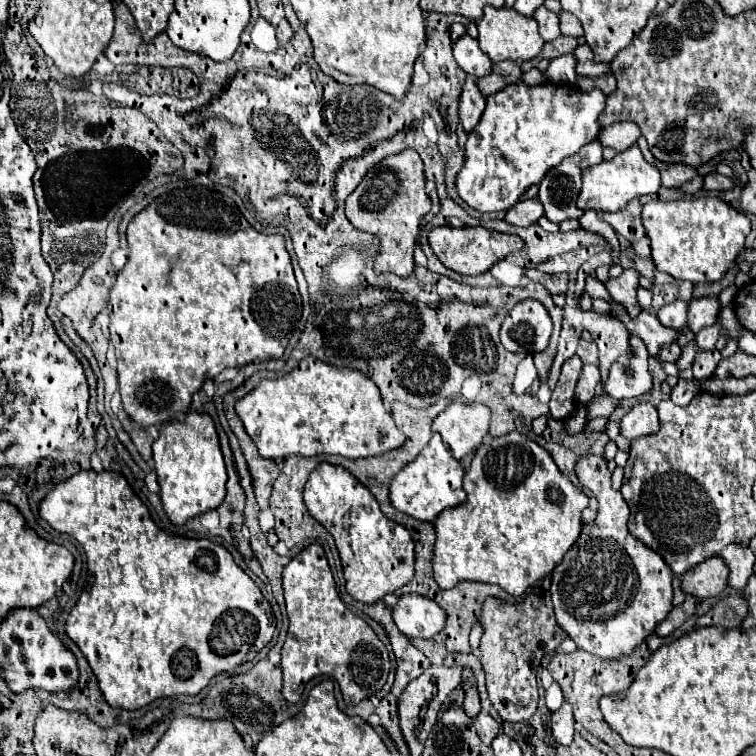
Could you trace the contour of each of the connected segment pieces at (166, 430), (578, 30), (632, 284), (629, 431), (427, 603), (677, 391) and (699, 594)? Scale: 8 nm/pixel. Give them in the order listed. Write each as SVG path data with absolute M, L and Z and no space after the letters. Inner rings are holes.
M188 413L184 423L170 423L160 429L160 437L152 445L154 469L160 483L160 499L168 519L184 525L188 519L216 509L224 501L224 485L228 481L224 457L220 451L214 419L208 413Z
M560 11L560 29L562 29L562 35L570 35L570 37L580 37L582 35L582 25L580 21L568 13L568 11Z
M624 269L620 277L616 279L608 279L604 285L610 291L610 295L624 305L624 309L628 311L628 307L636 307L636 291L640 287L640 273L636 269Z
M652 403L634 405L630 413L622 417L622 423L620 423L620 435L624 435L626 439L650 435L650 433L656 433L656 429L660 429L660 421L658 421L656 407Z
M410 593L398 599L398 605L392 609L392 617L406 637L430 639L442 631L448 615L440 605L436 605L436 601Z
M678 379L678 385L672 389L670 399L678 405L688 405L692 401L692 397L696 395L698 383L696 381L686 381L686 379Z
M710 557L708 561L692 567L682 575L684 593L696 599L718 597L728 587L728 565L722 557Z

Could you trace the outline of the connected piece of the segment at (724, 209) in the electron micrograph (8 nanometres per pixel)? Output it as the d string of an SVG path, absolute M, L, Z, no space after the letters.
M718 197L648 201L642 207L642 225L650 239L656 269L692 283L718 281L732 267L750 233L750 219Z

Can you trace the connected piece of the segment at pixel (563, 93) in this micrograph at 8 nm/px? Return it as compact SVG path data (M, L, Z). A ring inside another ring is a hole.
M518 81L490 95L480 123L466 141L466 161L456 177L460 197L482 213L510 209L530 185L540 183L550 167L598 137L596 119L602 109L604 93L600 89L582 93L574 85L550 81L536 87Z

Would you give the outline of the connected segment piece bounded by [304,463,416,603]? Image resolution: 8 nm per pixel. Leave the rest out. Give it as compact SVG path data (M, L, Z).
M320 463L304 487L304 503L310 515L332 533L342 561L346 591L356 601L382 601L386 593L394 593L412 581L416 557L412 535L404 525L384 517L372 493L344 467Z

